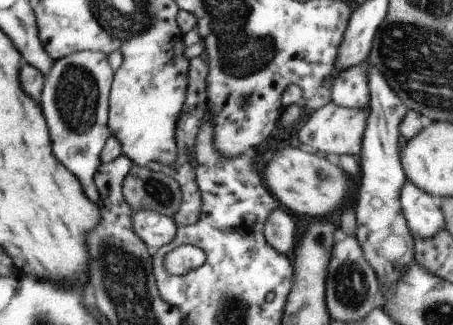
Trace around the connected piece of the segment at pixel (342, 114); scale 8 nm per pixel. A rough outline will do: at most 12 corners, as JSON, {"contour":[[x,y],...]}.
{"contour":[[333,103],[305,115],[293,139],[329,159],[359,157],[367,111]]}

